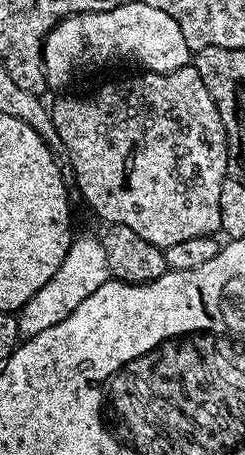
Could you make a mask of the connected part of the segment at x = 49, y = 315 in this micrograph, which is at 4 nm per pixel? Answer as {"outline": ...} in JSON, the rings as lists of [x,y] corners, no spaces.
{"outline":[[[76,235],[67,251],[65,262],[61,264],[61,270],[57,270],[57,274],[19,309],[17,319],[20,337],[32,338],[49,330],[51,326],[57,326],[59,322],[65,322],[92,294],[99,292],[101,286],[105,286],[109,279],[112,279],[112,275],[109,270],[109,258],[105,258],[102,239],[98,235]]]}

